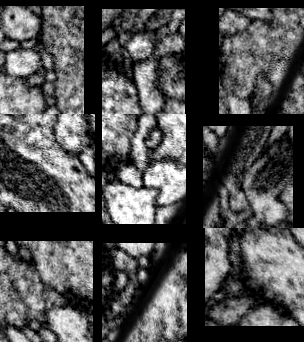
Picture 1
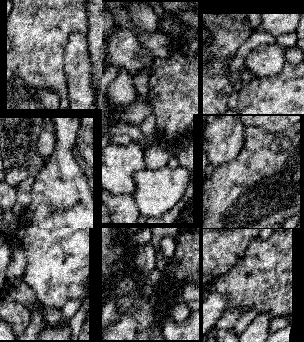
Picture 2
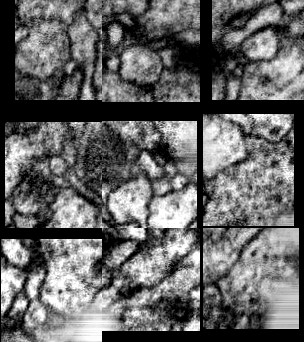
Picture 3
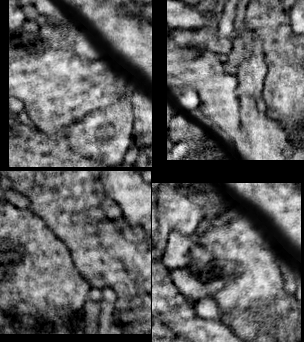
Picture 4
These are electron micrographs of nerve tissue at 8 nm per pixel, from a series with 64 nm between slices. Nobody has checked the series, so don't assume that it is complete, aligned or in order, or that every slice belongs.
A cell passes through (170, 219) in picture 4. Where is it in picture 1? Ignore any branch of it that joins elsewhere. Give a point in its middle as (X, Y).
(177, 180)

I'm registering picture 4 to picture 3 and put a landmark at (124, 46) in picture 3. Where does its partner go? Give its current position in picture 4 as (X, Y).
(193, 79)

